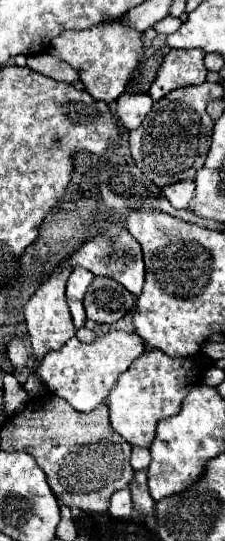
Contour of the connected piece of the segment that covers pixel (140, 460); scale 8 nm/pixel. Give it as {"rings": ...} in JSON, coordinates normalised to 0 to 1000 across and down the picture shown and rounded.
{"rings":[[[587,826],[587,841],[578,841],[578,856],[604,871],[649,867],[667,860],[667,834],[640,826]]]}

